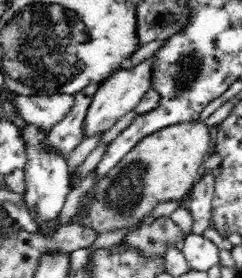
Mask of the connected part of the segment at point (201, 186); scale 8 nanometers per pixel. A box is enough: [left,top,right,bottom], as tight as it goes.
[187,175,214,235]

